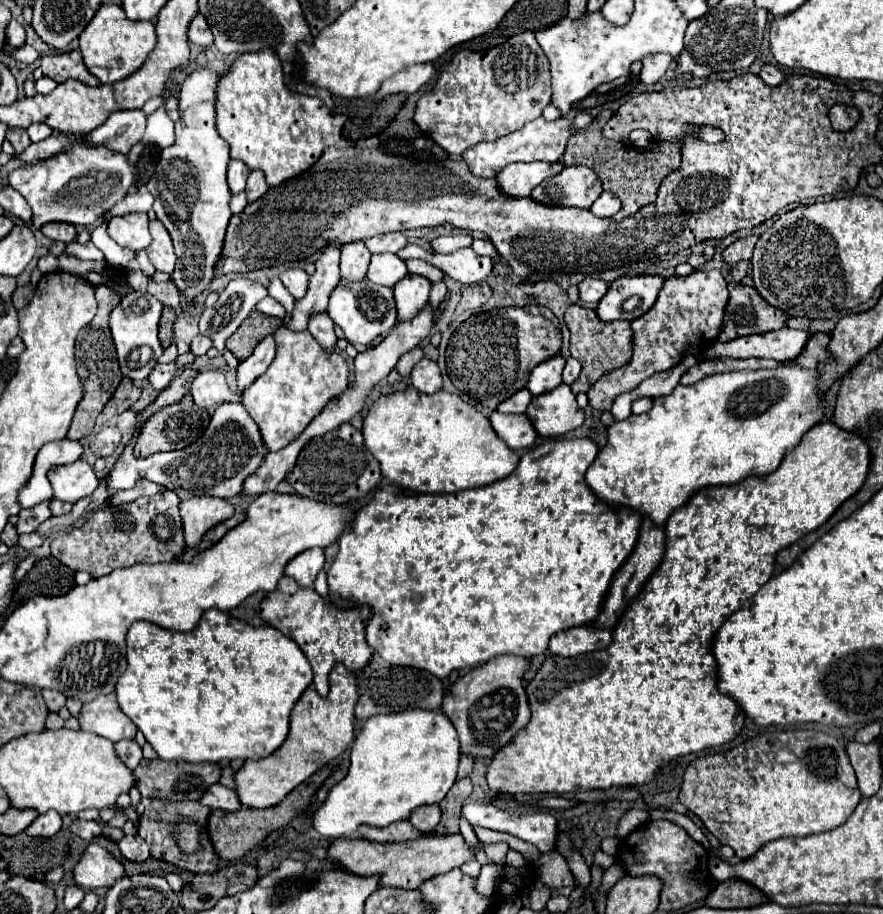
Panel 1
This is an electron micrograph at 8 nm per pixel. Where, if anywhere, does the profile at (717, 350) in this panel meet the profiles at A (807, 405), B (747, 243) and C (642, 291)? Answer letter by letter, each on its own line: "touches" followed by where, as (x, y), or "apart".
A: touches (803, 352)
B: apart
C: apart

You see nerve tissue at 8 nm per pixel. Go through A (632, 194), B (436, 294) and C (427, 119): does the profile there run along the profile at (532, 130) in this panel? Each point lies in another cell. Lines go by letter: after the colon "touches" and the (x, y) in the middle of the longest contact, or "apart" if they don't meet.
A: touches (566, 144)
B: apart
C: touches (499, 136)

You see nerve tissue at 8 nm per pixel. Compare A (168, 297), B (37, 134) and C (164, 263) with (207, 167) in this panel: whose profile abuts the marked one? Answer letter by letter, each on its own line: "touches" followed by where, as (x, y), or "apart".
A: touches (175, 285)
B: apart
C: touches (172, 243)

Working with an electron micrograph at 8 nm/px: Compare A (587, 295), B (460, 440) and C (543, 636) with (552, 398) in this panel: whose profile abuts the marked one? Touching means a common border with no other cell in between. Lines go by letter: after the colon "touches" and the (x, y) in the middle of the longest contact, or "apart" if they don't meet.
A: apart
B: apart
C: touches (554, 437)

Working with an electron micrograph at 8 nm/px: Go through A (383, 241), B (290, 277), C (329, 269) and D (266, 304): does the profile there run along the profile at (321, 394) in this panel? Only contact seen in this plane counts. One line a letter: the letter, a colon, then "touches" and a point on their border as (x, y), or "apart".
A: apart
B: touches (287, 288)
C: touches (290, 320)
D: touches (280, 303)

